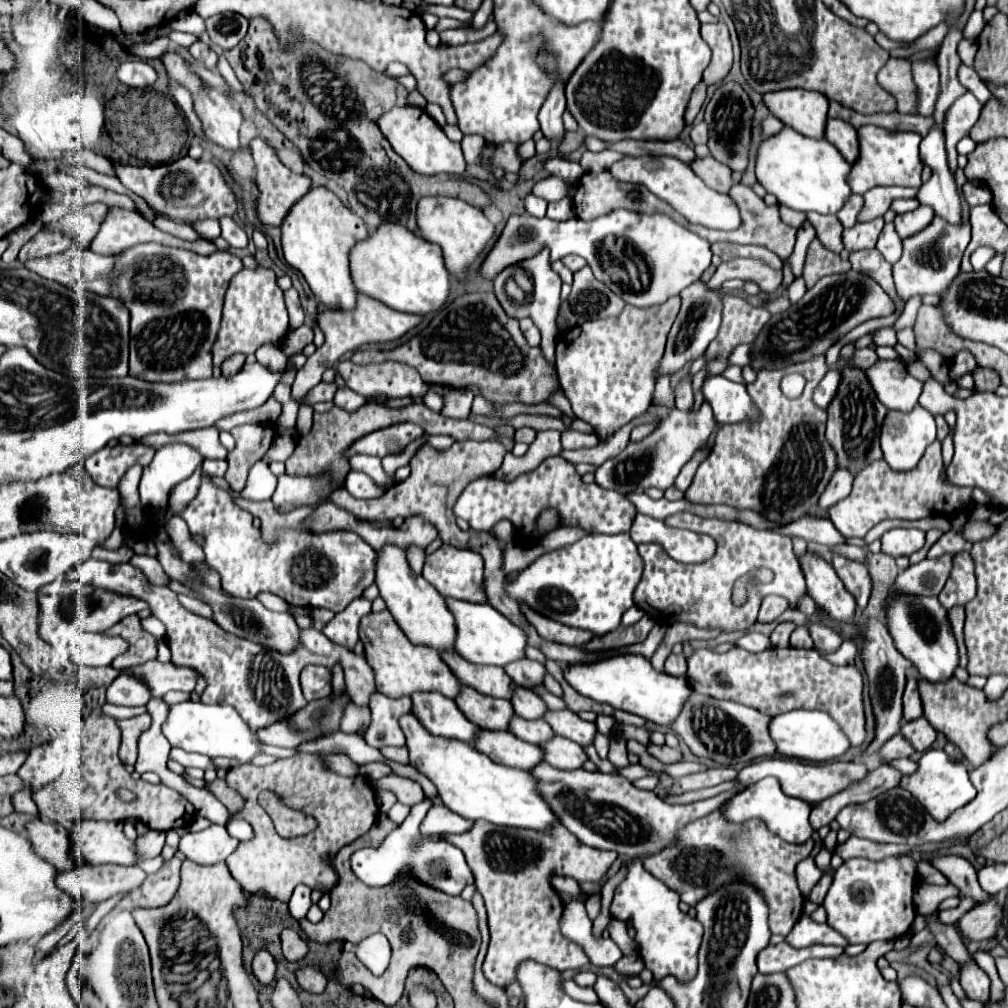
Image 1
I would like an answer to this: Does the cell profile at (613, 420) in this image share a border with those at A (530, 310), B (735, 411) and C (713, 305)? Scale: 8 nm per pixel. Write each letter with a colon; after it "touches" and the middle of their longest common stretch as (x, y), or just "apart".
A: touches (555, 346)
B: apart
C: touches (667, 337)

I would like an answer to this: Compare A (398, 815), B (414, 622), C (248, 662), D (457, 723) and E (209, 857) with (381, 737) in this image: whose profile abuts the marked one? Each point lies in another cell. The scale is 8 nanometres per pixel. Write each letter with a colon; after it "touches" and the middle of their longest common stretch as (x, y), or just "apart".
A: apart
B: apart
C: touches (369, 696)
D: touches (411, 704)
E: apart

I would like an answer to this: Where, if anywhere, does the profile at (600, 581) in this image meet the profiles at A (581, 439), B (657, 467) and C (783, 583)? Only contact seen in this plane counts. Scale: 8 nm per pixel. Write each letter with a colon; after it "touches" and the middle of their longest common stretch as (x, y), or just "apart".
A: apart
B: apart
C: touches (641, 575)

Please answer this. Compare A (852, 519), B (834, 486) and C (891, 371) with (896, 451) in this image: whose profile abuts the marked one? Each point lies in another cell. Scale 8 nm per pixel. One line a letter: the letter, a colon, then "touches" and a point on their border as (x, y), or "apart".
A: touches (913, 467)
B: apart
C: touches (903, 411)

